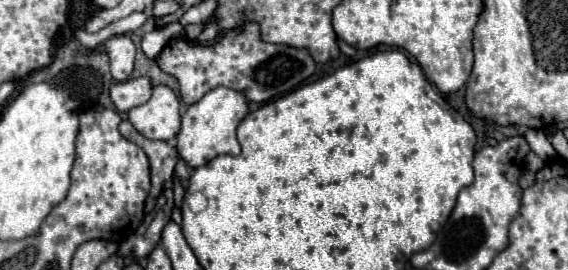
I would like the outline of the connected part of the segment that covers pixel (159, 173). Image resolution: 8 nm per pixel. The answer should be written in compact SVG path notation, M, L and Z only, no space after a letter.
M127 119L121 121L119 131L125 139L137 143L149 157L149 163L151 163L151 193L145 201L145 211L149 213L155 207L157 197L161 195L161 189L163 189L163 183L165 183L163 175L171 175L173 169L175 169L175 163L179 159L177 151L167 141L153 141L153 139L143 137L139 131L135 131L135 127Z

